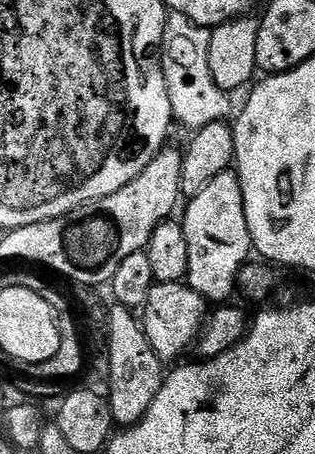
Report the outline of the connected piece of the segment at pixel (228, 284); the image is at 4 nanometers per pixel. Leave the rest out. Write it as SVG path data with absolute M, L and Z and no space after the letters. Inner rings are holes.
M237 171L216 174L216 178L212 178L212 182L204 186L204 190L200 190L200 194L189 197L187 204L190 205L186 208L186 217L181 217L180 220L184 238L188 242L188 274L185 283L208 302L229 301L233 297L230 295L235 295L239 272L246 267L252 256L248 218L244 214L244 194Z

